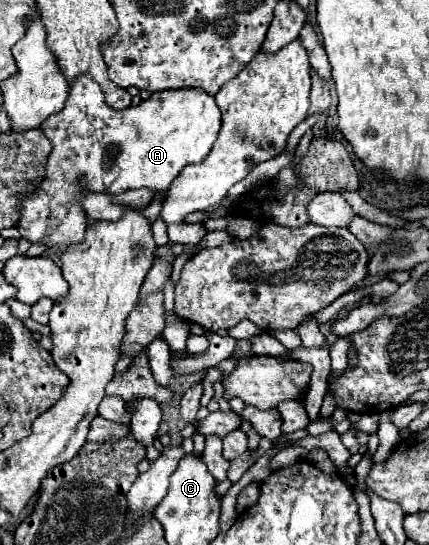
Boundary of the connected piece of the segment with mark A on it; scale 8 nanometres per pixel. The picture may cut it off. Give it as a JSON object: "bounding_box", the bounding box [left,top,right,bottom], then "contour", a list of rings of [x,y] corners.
{"bounding_box":[18,79,222,247],"contour":[[[76,79],[76,85],[70,89],[66,107],[48,117],[42,125],[42,131],[52,141],[52,153],[46,167],[46,177],[36,193],[22,199],[22,217],[18,221],[18,231],[30,243],[46,243],[48,247],[62,247],[80,243],[88,225],[84,209],[80,209],[80,191],[108,191],[122,193],[128,189],[148,187],[152,191],[164,191],[188,163],[200,163],[210,153],[218,131],[222,127],[222,113],[214,103],[214,97],[204,93],[204,89],[172,89],[152,93],[150,99],[142,101],[138,107],[126,111],[114,111],[104,103],[104,93],[100,87],[88,79]]]}

